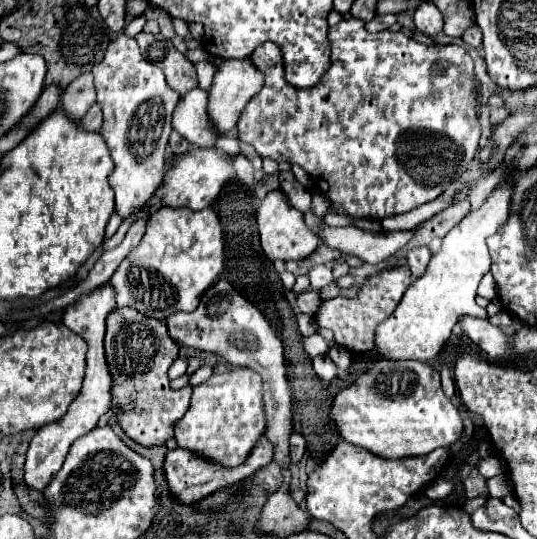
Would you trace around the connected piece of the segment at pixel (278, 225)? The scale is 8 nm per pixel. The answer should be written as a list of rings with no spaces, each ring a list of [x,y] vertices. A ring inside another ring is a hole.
[[[271,191],[263,199],[261,207],[257,209],[257,229],[261,237],[263,253],[269,261],[301,261],[309,257],[319,247],[319,237],[305,225],[303,213],[289,205],[289,199],[283,191]]]

